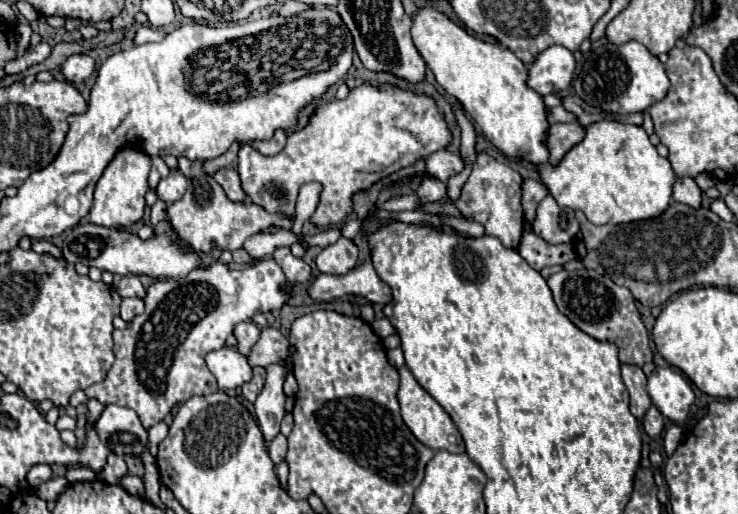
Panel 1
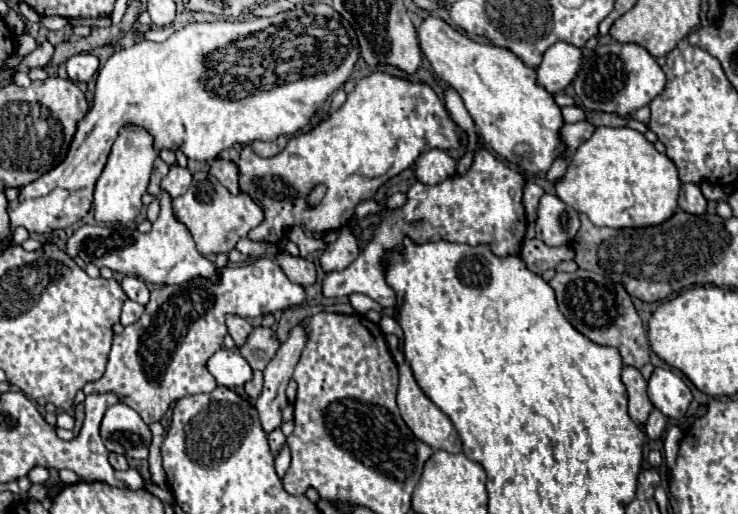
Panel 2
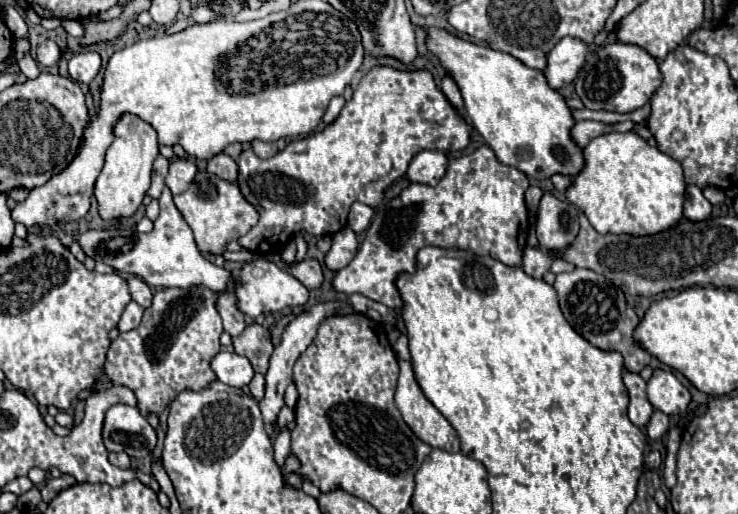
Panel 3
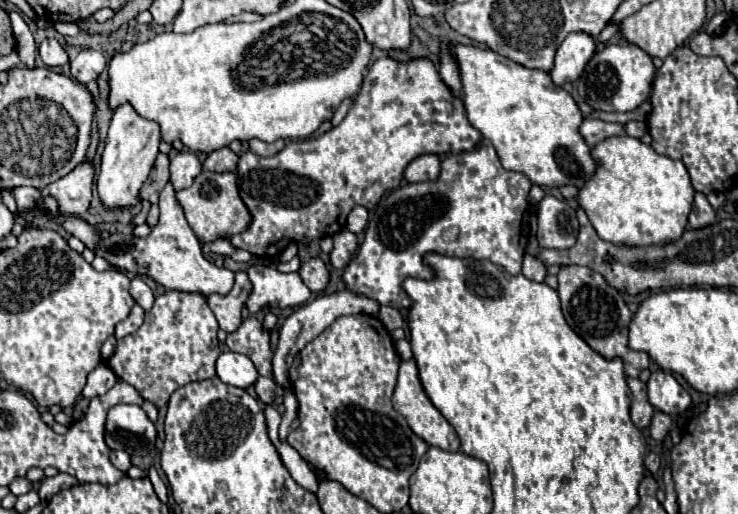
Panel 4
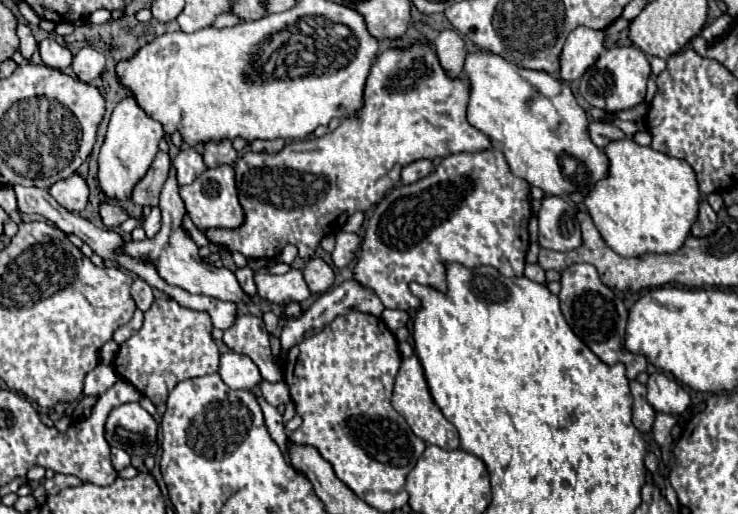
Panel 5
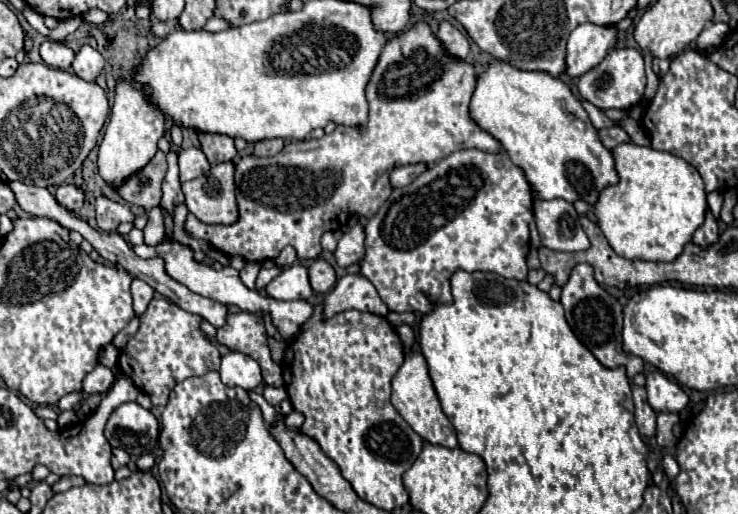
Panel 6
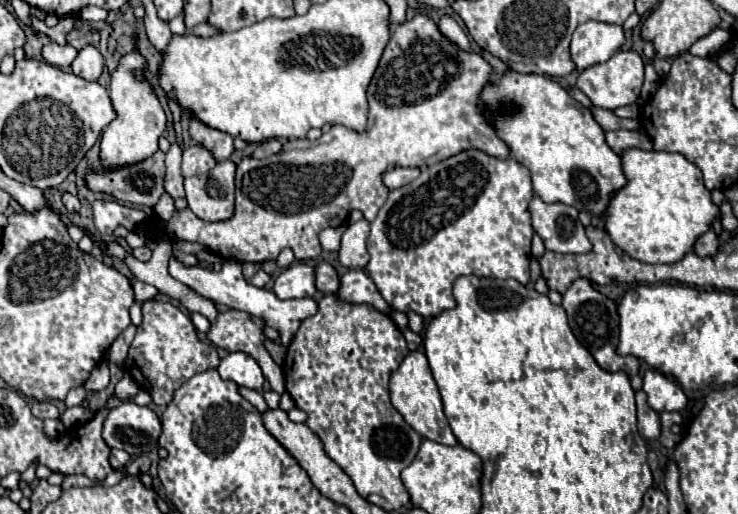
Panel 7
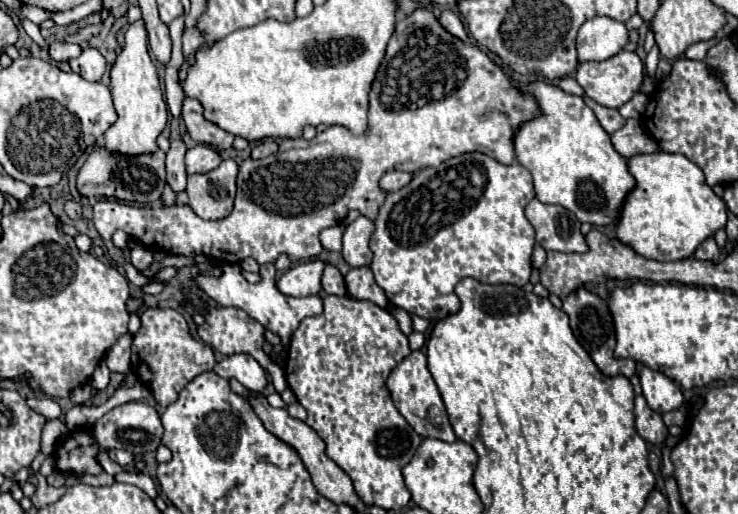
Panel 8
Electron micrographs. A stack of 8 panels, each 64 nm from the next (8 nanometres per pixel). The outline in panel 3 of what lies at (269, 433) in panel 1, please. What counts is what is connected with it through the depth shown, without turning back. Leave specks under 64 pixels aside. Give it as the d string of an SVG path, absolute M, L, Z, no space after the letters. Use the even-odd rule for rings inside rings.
M316 304L316 306L312 306L306 314L296 316L296 318L288 324L288 328L284 330L282 342L274 348L274 354L272 354L272 358L270 358L270 368L268 368L268 372L264 374L264 378L266 378L266 394L264 394L264 398L262 398L258 404L260 404L262 418L264 418L264 424L266 424L266 426L276 424L278 412L280 412L280 408L284 406L286 386L292 382L292 368L294 368L298 356L300 356L300 354L308 348L308 344L314 340L318 324L320 324L326 316L350 314L350 312L352 312L352 306L350 306L350 304Z

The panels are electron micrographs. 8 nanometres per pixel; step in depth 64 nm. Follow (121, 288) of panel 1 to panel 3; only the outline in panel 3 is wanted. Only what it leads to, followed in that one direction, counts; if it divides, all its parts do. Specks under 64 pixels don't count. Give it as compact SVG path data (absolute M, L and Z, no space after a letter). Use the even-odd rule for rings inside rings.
M130 276L128 278L128 290L130 290L130 296L134 302L138 302L142 308L148 308L150 302L152 302L152 292L148 288L148 284L136 276Z

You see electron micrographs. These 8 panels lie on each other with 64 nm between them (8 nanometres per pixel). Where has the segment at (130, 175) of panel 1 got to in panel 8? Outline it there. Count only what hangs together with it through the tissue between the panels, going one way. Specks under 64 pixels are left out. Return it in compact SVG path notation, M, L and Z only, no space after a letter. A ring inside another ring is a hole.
M142 20L128 26L126 44L110 70L110 80L118 120L106 130L104 148L108 148L108 152L120 152L122 156L142 156L156 152L156 138L166 128L168 108L160 92L156 68L146 50L146 28Z

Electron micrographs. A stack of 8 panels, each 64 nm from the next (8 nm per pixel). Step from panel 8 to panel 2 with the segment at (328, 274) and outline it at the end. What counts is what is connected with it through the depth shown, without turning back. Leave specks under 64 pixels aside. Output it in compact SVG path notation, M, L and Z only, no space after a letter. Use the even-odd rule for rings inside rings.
M284 250L276 254L276 262L284 270L288 280L292 280L294 284L308 286L308 284L316 282L316 268L312 262L308 262L304 258L294 258L292 254L288 254Z

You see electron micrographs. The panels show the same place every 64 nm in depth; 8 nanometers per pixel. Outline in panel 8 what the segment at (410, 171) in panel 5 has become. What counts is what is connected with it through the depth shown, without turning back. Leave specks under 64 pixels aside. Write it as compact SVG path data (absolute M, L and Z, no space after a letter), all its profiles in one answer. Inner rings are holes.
M390 170L390 172L386 172L386 174L382 176L382 180L380 180L380 188L382 188L384 192L400 190L400 188L404 188L404 186L412 180L412 176L414 176L414 174L410 174L410 172Z

